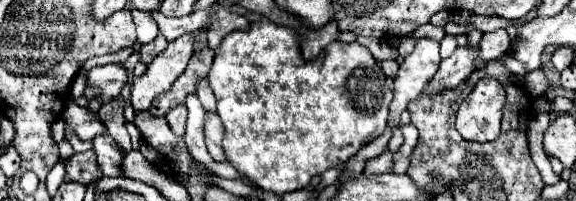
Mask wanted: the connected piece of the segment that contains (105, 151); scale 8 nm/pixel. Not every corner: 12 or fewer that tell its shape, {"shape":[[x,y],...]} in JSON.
{"shape":[[110,135],[94,141],[98,165],[108,177],[124,177],[122,149]]}

